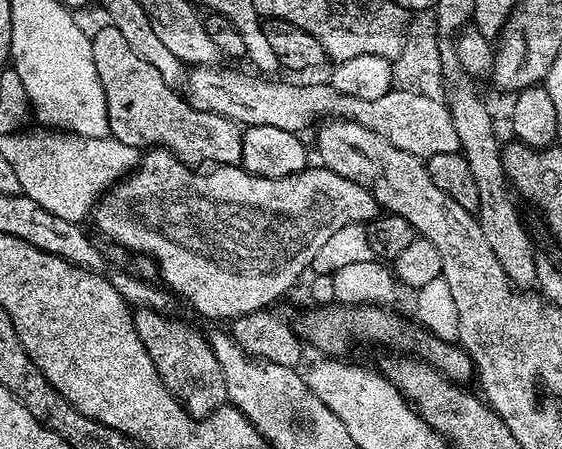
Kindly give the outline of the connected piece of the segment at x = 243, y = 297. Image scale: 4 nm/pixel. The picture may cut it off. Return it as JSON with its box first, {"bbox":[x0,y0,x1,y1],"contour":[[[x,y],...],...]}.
{"bbox":[90,148,381,322],"contour":[[[149,148],[141,155],[139,164],[128,173],[124,179],[113,184],[94,205],[90,220],[96,223],[100,232],[105,232],[112,240],[117,240],[124,248],[133,248],[136,252],[145,252],[156,259],[160,267],[160,276],[169,284],[167,287],[173,293],[177,292],[194,311],[208,320],[225,320],[231,322],[251,312],[265,311],[275,302],[279,296],[284,296],[300,280],[303,272],[307,273],[311,266],[314,254],[318,254],[332,234],[342,230],[342,226],[351,224],[366,225],[369,221],[381,215],[380,203],[362,186],[356,182],[350,182],[348,178],[342,178],[340,174],[334,174],[334,170],[323,166],[309,166],[295,176],[283,176],[282,178],[262,178],[246,171],[243,166],[216,166],[211,170],[197,170],[195,167],[183,164],[167,148]]]}

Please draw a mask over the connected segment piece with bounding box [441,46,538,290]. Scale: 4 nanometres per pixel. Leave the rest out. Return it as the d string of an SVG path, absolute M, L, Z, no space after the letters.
M441 47L441 66L444 71L444 95L450 118L458 132L460 152L470 166L470 174L474 174L474 183L478 185L478 212L475 218L482 226L490 250L494 250L494 258L502 262L502 270L510 278L513 288L532 290L536 288L536 258L538 249L532 245L532 236L520 218L520 212L512 201L514 197L510 181L504 174L504 158L501 141L496 141L496 128L492 125L492 116L476 89L477 81L467 76L460 68L455 47Z

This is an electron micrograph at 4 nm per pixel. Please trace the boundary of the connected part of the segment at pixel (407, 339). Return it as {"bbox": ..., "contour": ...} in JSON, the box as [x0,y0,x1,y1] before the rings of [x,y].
{"bbox":[298,302,474,382],"contour":[[[333,302],[310,308],[309,312],[301,318],[300,324],[298,323],[298,335],[301,341],[308,343],[309,340],[325,357],[343,357],[352,340],[356,344],[385,344],[388,350],[411,354],[413,357],[425,360],[449,380],[468,382],[464,380],[473,379],[474,365],[466,349],[461,348],[459,343],[438,338],[423,326],[417,326],[415,323],[412,325],[410,321],[403,320],[398,313],[391,312],[391,307]]]}

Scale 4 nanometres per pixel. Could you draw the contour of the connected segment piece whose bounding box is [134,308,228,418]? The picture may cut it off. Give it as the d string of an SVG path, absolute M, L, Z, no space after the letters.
M136 308L134 312L134 326L138 330L138 338L142 338L142 346L150 354L162 382L176 395L177 400L194 417L208 416L216 409L223 406L228 399L226 382L222 378L222 370L218 366L218 360L214 358L214 352L208 345L207 335L196 328L191 328L188 324L183 324L180 320L171 320L164 316L163 311L155 308Z

